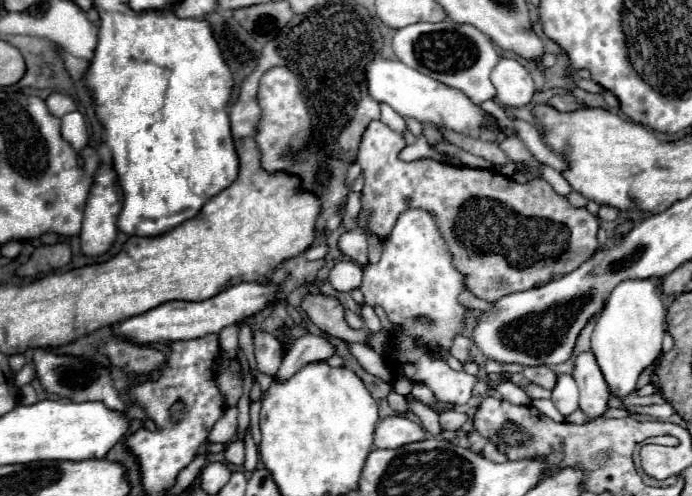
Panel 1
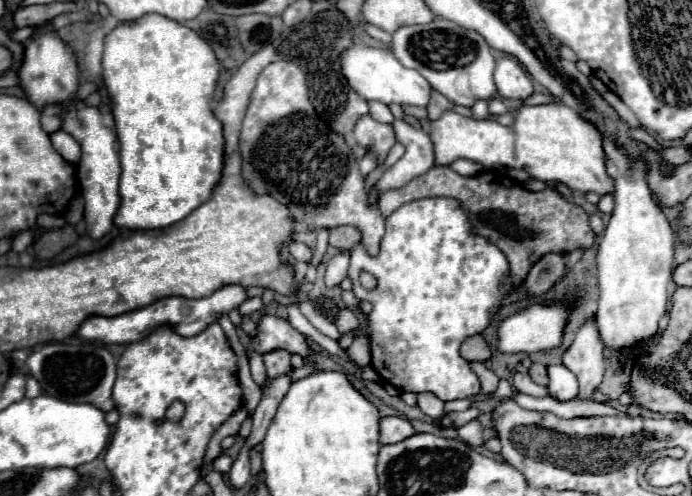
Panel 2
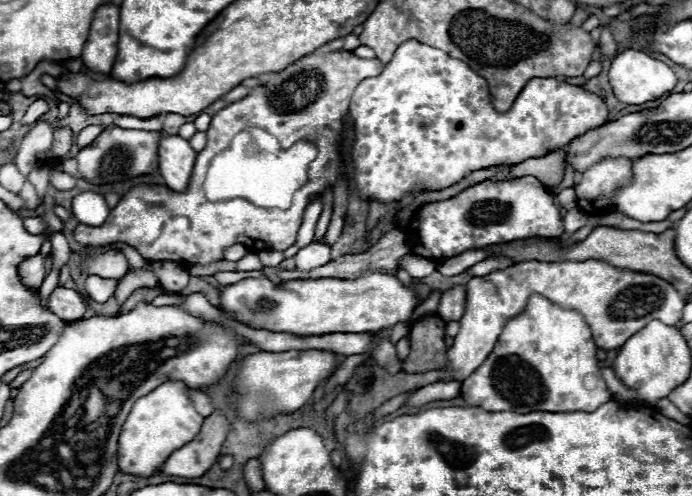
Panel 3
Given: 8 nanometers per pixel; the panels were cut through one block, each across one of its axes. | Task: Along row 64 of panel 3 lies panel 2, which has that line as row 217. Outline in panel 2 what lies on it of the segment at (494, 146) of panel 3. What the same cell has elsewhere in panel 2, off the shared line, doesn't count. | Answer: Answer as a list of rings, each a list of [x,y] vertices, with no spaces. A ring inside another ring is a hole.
[[[420,198],[420,200],[414,200],[414,202],[408,202],[404,206],[400,206],[398,210],[394,210],[388,218],[386,218],[386,234],[382,238],[382,244],[380,244],[380,252],[376,256],[370,256],[362,244],[356,244],[352,250],[350,250],[350,268],[348,268],[348,276],[352,280],[352,292],[358,300],[368,300],[372,304],[372,312],[368,314],[368,338],[370,338],[370,354],[372,354],[372,366],[374,370],[388,382],[392,384],[394,388],[398,388],[400,392],[432,392],[436,394],[442,402],[448,402],[448,400],[456,400],[456,398],[470,398],[470,396],[476,396],[480,392],[480,380],[478,376],[474,374],[474,370],[470,368],[470,362],[464,360],[460,356],[460,346],[466,338],[470,336],[476,336],[480,332],[484,332],[488,328],[488,324],[492,322],[494,314],[500,310],[502,306],[502,300],[520,290],[520,284],[514,284],[510,280],[510,270],[508,270],[508,262],[506,262],[506,256],[502,254],[502,250],[498,250],[498,246],[494,246],[490,240],[474,234],[470,230],[470,220],[466,218],[466,212],[462,210],[460,202],[454,200],[454,198]],[[366,270],[370,272],[374,278],[376,278],[376,288],[372,290],[364,290],[358,276],[360,272]]]

